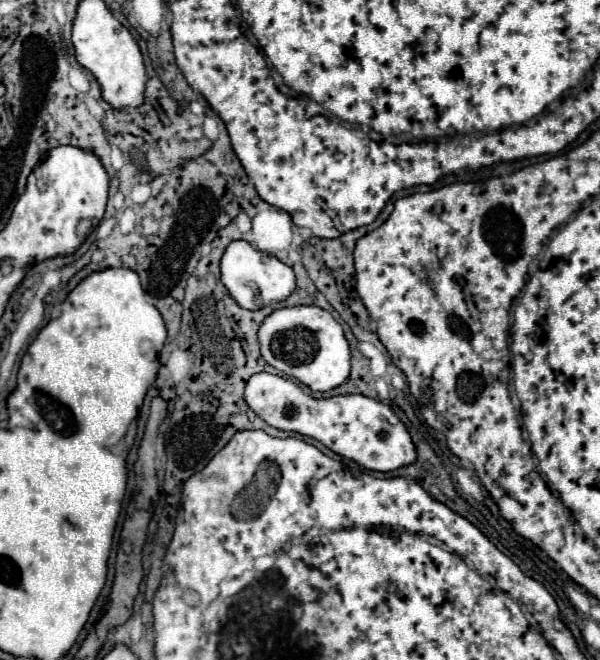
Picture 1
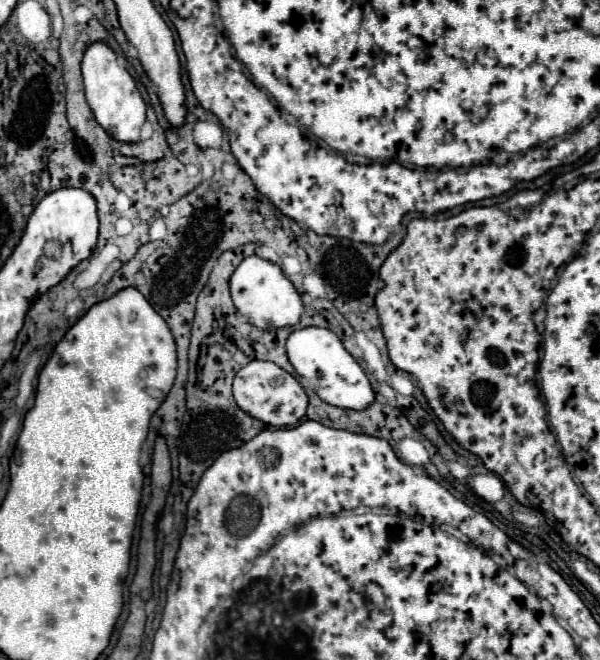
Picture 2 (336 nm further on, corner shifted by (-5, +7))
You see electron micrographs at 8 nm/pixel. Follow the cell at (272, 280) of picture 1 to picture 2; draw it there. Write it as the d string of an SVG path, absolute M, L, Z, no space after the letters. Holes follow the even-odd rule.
M257 256L245 258L237 266L237 270L233 272L233 276L231 276L231 298L233 298L239 314L245 316L249 324L253 324L255 328L261 328L261 330L279 330L279 328L285 328L285 326L295 326L301 318L301 312L303 312L303 302L301 302L293 282L281 272L281 268L277 264L267 262L263 258L257 258Z

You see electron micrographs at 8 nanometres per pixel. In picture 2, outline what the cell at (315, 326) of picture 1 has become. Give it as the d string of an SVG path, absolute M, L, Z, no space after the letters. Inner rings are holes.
M327 328L295 330L287 340L287 356L295 372L315 384L315 392L323 402L345 410L365 410L373 404L375 392L369 384L367 374L343 348L343 342L335 332Z

